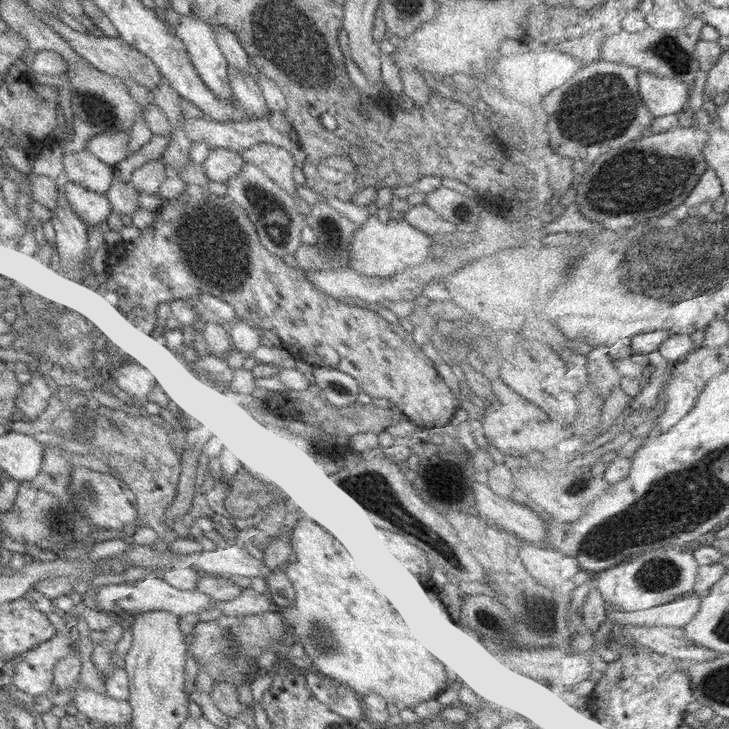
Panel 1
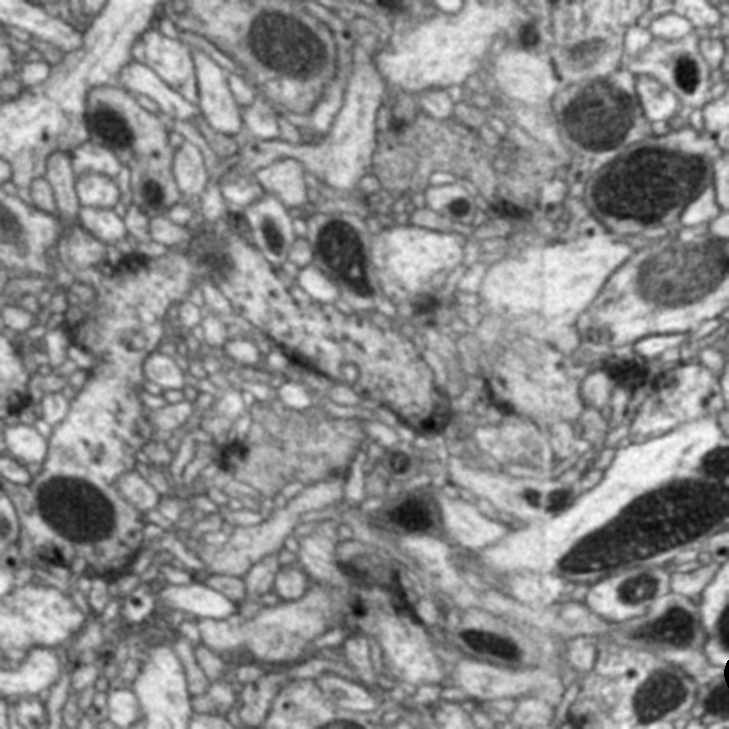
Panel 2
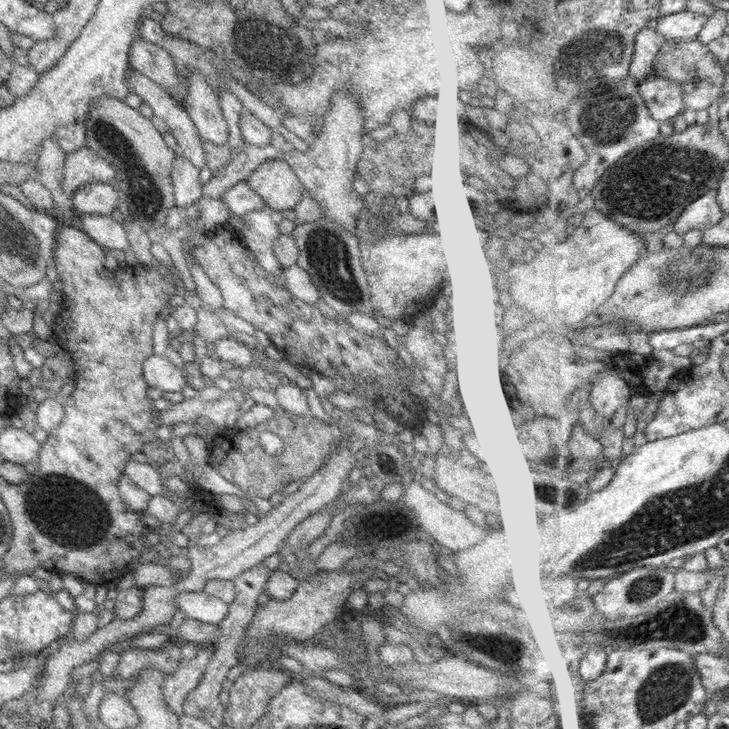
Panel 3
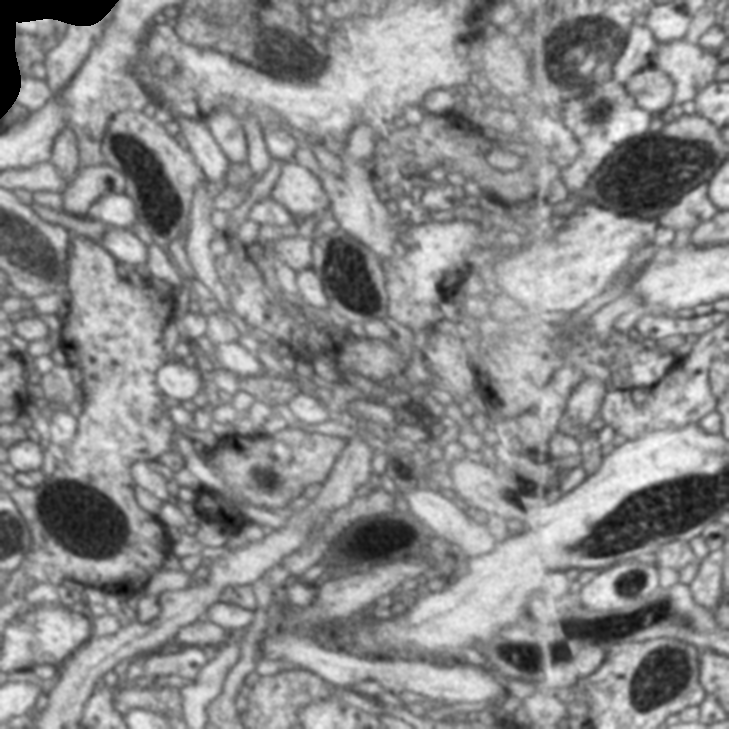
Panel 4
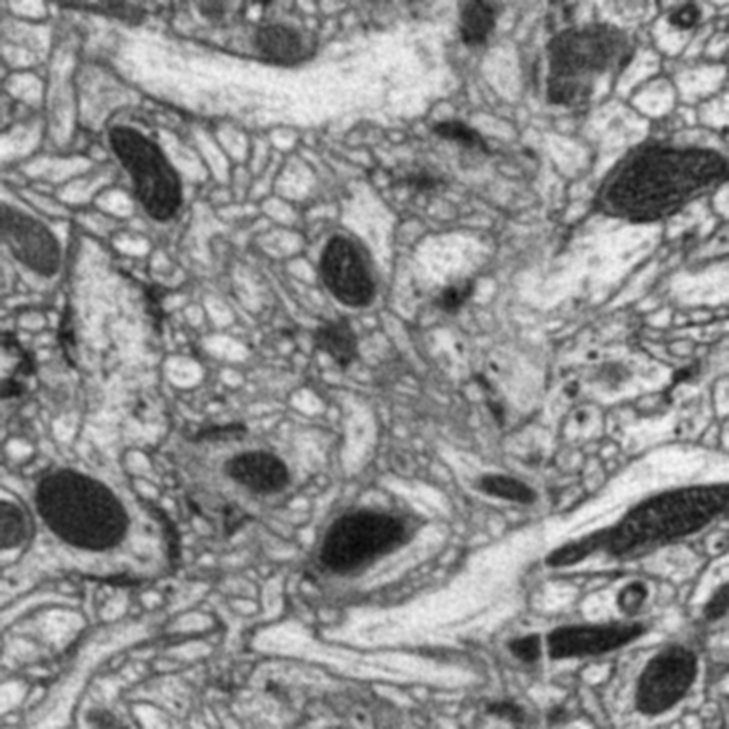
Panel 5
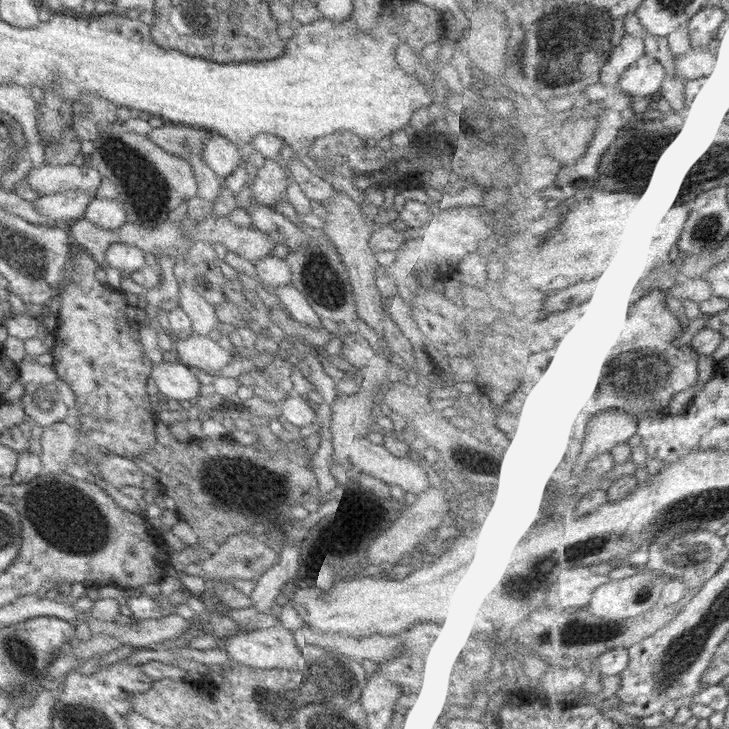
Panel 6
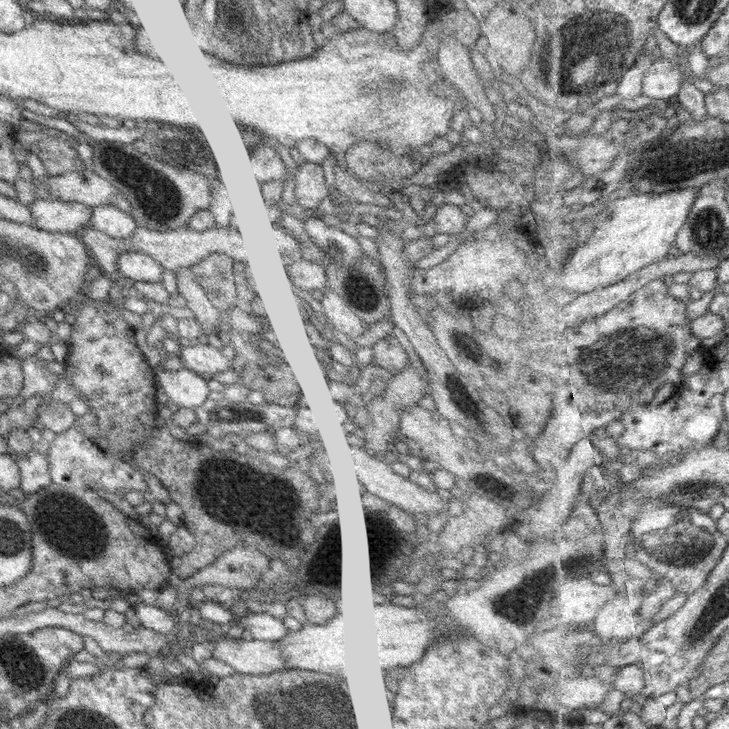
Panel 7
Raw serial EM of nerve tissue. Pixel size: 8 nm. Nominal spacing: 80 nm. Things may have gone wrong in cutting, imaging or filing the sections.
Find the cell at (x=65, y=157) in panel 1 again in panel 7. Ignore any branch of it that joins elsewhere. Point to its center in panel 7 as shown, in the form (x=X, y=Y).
(x=107, y=220)

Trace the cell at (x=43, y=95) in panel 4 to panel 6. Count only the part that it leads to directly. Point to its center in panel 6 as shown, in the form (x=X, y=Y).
(x=14, y=100)

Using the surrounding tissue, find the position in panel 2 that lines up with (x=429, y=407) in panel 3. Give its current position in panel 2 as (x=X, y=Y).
(x=446, y=404)

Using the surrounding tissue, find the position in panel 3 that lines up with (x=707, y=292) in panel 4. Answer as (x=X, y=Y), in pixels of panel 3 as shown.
(x=715, y=300)

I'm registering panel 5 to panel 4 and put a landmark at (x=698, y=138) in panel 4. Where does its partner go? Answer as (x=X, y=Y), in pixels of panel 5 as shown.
(x=701, y=147)

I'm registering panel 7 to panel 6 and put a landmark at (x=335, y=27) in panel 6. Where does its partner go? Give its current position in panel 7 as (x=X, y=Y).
(x=376, y=30)

